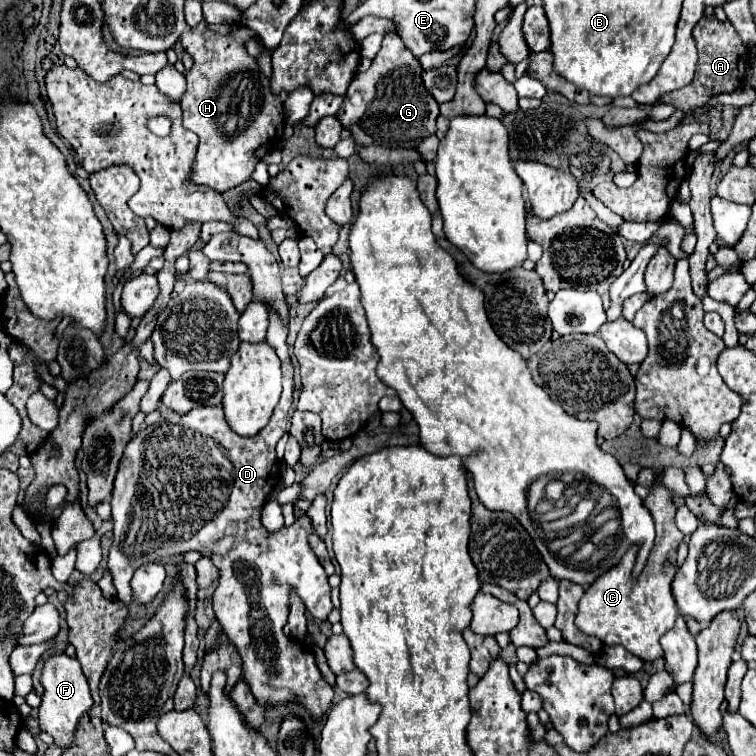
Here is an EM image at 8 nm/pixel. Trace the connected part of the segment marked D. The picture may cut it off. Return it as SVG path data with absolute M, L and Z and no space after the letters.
M269 315L269 329L267 329L267 343L277 351L277 357L281 359L281 367L283 367L283 393L273 415L271 415L271 421L267 423L267 427L263 427L263 431L259 435L253 435L253 437L241 437L241 435L235 435L235 431L231 431L227 427L227 421L225 421L225 415L223 415L223 409L221 407L197 407L185 415L173 415L171 419L163 419L151 427L145 427L139 431L139 435L135 439L131 439L125 447L125 453L121 457L121 463L119 463L119 471L117 471L117 477L115 477L115 487L113 487L113 497L111 497L111 507L113 507L113 545L109 549L109 557L107 557L107 569L109 573L113 575L113 585L117 589L117 599L123 601L123 603L131 603L131 587L129 587L129 581L133 577L133 573L141 567L141 565L147 565L147 563L157 563L159 559L165 559L165 557L173 557L173 555L179 555L179 553L187 553L187 551L199 551L201 555L213 559L213 563L217 565L219 573L221 573L221 581L219 581L219 587L217 591L213 593L213 611L215 611L215 617L217 621L221 623L223 631L229 635L231 643L237 647L237 651L241 653L241 659L243 659L243 679L251 685L251 693L255 695L255 699L259 699L259 703L263 705L271 705L271 703L285 703L293 697L299 697L301 703L313 713L313 717L321 717L329 707L331 707L331 699L333 699L333 689L327 681L323 681L317 665L315 665L315 657L311 653L309 647L301 647L299 643L293 643L285 633L283 633L283 627L287 623L287 615L289 615L289 597L291 597L291 591L295 591L305 607L311 611L311 617L317 619L317 621L325 621L327 615L333 611L333 603L331 603L331 587L327 583L327 573L323 569L323 565L319 563L319 559L315 557L315 553L311 551L307 539L309 535L313 533L313 525L311 525L311 519L307 515L301 515L291 527L283 527L279 531L267 531L261 523L261 511L263 511L263 505L267 503L271 491L279 485L281 481L281 475L279 475L279 463L277 463L277 457L275 457L275 445L277 441L281 439L281 435L289 431L288 425L288 413L289 407L291 407L291 395L293 395L293 363L289 359L289 353L287 353L287 345L285 345L285 339L287 339L287 327L283 327L277 319L277 315Z

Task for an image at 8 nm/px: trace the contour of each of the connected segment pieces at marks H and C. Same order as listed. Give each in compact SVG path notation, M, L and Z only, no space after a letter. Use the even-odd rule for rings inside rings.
M201 21L197 27L187 29L181 35L183 49L195 59L193 67L185 73L187 91L183 93L183 99L181 99L183 127L199 135L199 147L197 147L195 161L191 165L189 181L195 185L207 185L215 189L217 193L223 193L231 189L233 185L247 181L247 177L251 177L261 157L265 157L267 153L279 147L281 135L283 135L283 125L285 125L283 123L283 103L279 95L271 93L269 79L263 79L259 65L247 53L245 43L249 39L259 39L259 35L241 23L209 25L207 21Z
M657 483L653 485L651 493L643 501L645 507L651 511L651 515L657 515L657 521L655 521L657 523L657 543L639 579L633 581L631 577L631 569L635 563L635 553L637 553L637 549L631 547L615 569L601 575L585 591L585 595L579 601L579 613L575 619L577 627L585 635L595 635L607 647L621 645L635 657L643 659L645 663L653 663L663 657L659 639L673 627L673 621L677 617L677 605L671 595L671 581L677 571L675 557L677 557L677 547L683 539L683 533L673 523L673 515L675 515L675 505L671 503L673 497L675 493L671 489Z

